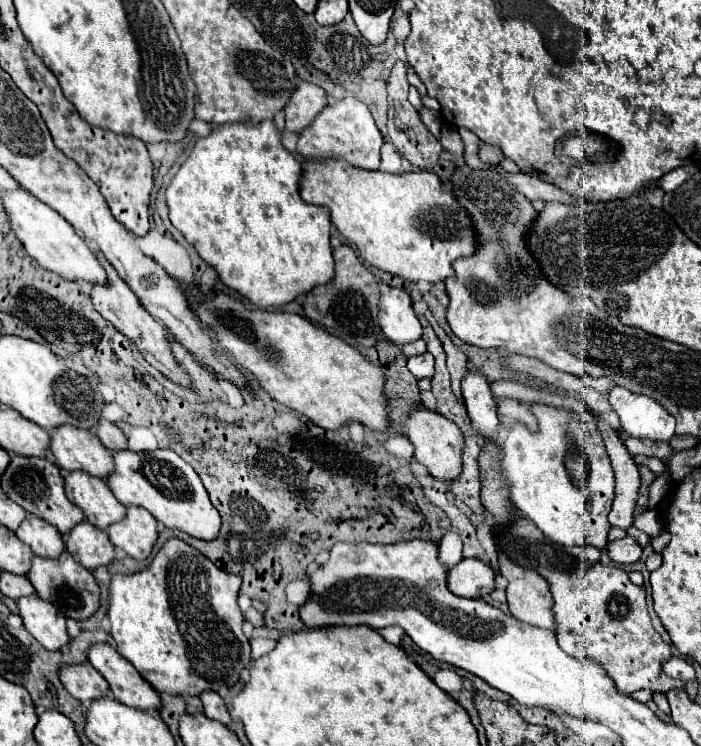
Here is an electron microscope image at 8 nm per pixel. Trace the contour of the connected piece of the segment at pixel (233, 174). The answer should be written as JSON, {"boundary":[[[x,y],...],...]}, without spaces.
{"boundary":[[[262,122],[260,126],[254,126],[254,124],[220,124],[220,126],[214,126],[210,136],[204,136],[196,142],[192,154],[180,166],[178,174],[174,176],[174,180],[170,182],[170,186],[166,190],[166,202],[168,202],[168,208],[170,208],[170,222],[196,248],[200,258],[216,270],[216,274],[220,276],[220,280],[228,288],[246,296],[258,308],[284,306],[292,300],[296,300],[300,294],[308,294],[314,286],[328,284],[328,282],[334,280],[334,260],[332,260],[332,246],[330,246],[330,226],[332,226],[330,224],[330,212],[328,212],[326,206],[314,206],[314,204],[308,204],[300,198],[300,192],[298,192],[300,172],[302,172],[300,160],[282,146],[280,132],[276,130],[274,122]]]}

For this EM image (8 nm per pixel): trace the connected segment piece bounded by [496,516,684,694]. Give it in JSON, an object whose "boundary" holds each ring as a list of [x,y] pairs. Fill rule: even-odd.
{"boundary":[[[518,516],[512,528],[508,526],[502,532],[498,532],[496,542],[500,544],[500,548],[506,550],[506,554],[512,560],[516,560],[522,566],[530,566],[540,576],[544,576],[546,582],[550,584],[550,592],[554,600],[552,610],[556,620],[556,638],[560,648],[566,654],[578,660],[596,660],[602,668],[606,668],[608,676],[612,676],[612,682],[616,684],[616,688],[620,688],[620,692],[632,694],[642,688],[648,688],[652,692],[656,690],[668,692],[672,688],[684,688],[680,680],[674,680],[662,672],[662,664],[672,656],[670,646],[662,640],[662,636],[654,630],[650,622],[650,616],[646,610],[644,586],[632,584],[624,570],[618,570],[614,566],[602,566],[600,562],[594,568],[586,570],[582,564],[582,556],[576,550],[572,552],[572,548],[546,542],[544,534],[528,518],[522,518],[522,516]]]}

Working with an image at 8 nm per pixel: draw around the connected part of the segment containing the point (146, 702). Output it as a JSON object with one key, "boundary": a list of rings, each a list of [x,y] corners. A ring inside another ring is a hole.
{"boundary":[[[110,644],[92,646],[88,660],[106,678],[118,702],[130,708],[138,708],[138,710],[160,710],[162,708],[160,694]]]}

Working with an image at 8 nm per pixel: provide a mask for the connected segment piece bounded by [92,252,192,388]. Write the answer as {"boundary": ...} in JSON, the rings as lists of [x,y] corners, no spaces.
{"boundary":[[[98,252],[98,260],[102,262],[104,270],[108,274],[108,284],[106,286],[100,286],[100,284],[92,286],[92,304],[94,304],[94,308],[106,320],[110,320],[116,326],[116,330],[120,330],[126,338],[130,338],[136,344],[138,352],[144,356],[144,360],[150,366],[160,370],[168,380],[172,380],[172,382],[176,382],[176,384],[180,384],[184,388],[192,388],[192,380],[190,380],[188,372],[176,362],[176,358],[172,354],[172,344],[170,344],[168,330],[144,310],[140,300],[136,300],[136,294],[128,288],[128,284],[124,284],[124,280],[118,276],[118,272],[106,262],[106,258],[100,252]]]}

